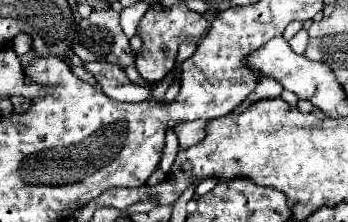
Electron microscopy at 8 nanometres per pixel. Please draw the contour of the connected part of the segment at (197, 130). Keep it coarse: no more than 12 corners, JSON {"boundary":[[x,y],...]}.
{"boundary":[[198,120],[174,128],[180,146],[190,148],[204,140],[206,122]]}

